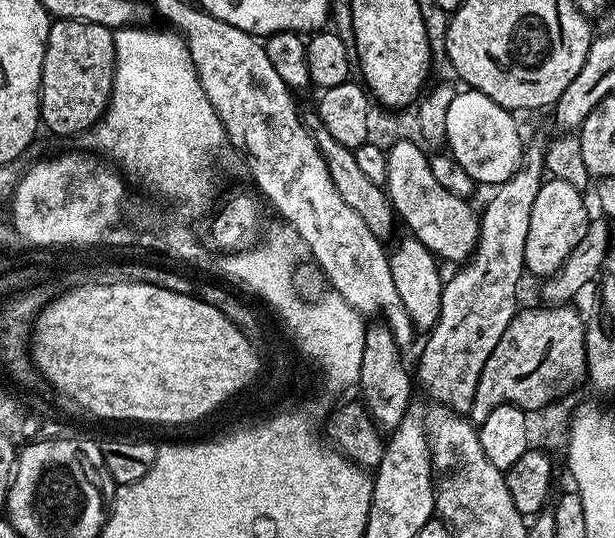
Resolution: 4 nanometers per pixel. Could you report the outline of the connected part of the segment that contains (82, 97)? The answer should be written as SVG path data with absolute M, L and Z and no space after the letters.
M54 19L50 23L41 75L41 123L55 135L77 136L80 132L81 135L88 133L109 105L109 95L113 93L113 71L117 65L113 33L114 29L82 20Z

